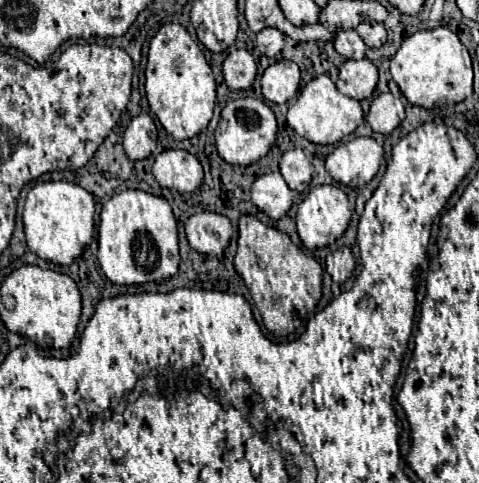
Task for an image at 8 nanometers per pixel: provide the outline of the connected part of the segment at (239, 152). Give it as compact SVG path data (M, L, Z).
M256 98L232 100L222 108L220 122L218 122L218 128L216 128L214 136L216 136L218 154L226 162L238 164L238 166L248 166L248 164L260 160L262 156L266 156L268 150L272 148L274 140L276 140L274 112L264 102L260 102Z

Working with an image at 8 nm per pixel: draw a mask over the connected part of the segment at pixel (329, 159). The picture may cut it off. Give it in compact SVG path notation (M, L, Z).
M358 136L338 144L326 156L326 170L336 182L360 188L374 178L382 158L384 150L374 138Z

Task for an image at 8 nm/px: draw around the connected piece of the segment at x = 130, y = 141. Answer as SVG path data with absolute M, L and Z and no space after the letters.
M138 114L130 120L124 132L124 150L132 162L148 158L156 148L158 130L148 114Z

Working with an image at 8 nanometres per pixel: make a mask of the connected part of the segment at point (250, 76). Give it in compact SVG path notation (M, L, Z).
M234 50L226 56L222 66L224 82L230 90L246 90L256 76L256 62L248 50Z

